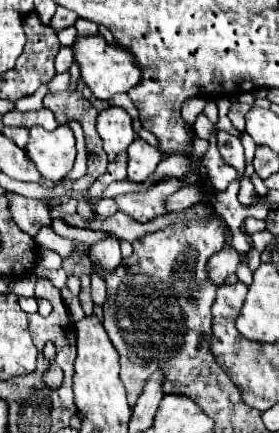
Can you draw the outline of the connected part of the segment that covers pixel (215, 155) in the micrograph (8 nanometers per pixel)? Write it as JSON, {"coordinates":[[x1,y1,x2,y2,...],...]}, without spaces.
{"coordinates":[[215,134,209,138,209,150,203,158,203,164,210,174,208,175,210,185,216,192,225,190,229,182,238,178,239,172,233,166,223,162,223,158,217,150,217,144,215,144]]}

